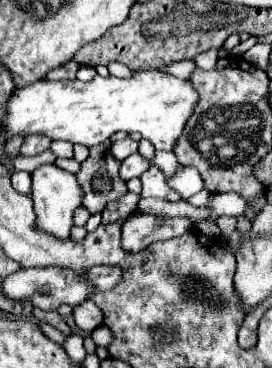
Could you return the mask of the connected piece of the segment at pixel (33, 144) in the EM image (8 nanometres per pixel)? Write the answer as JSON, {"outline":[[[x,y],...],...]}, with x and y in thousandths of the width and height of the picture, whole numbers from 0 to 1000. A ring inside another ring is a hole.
{"outline":[[[99,370],[99,380],[85,380],[70,424],[129,424],[158,408],[173,408],[188,391],[188,380],[158,380],[158,370]]]}

